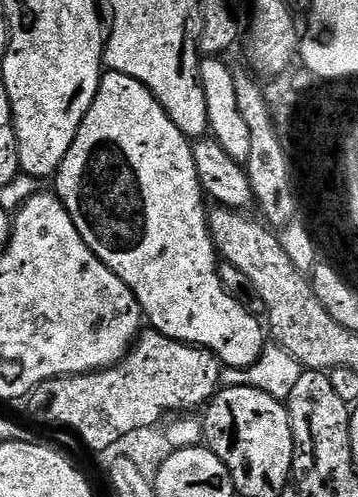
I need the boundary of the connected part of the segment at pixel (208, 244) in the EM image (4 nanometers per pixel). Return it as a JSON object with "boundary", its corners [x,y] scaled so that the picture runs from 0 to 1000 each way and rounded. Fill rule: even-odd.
{"boundary":[[[291,145],[288,157],[277,163],[271,191],[204,280],[204,296],[193,296],[165,346],[148,358],[148,370],[154,370],[148,380],[165,404],[182,416],[182,425],[193,425],[215,465],[226,465],[226,481],[237,481],[237,489],[260,505],[260,513],[271,513],[271,521],[282,521],[282,529],[293,529],[293,537],[313,541],[355,571],[360,586],[372,586],[388,620],[399,626],[408,652],[430,668],[520,694],[556,694],[609,718],[615,736],[640,742],[690,742],[718,730],[740,696],[740,682],[735,682],[740,662],[715,632],[684,626],[684,618],[673,618],[673,610],[662,610],[662,602],[651,602],[651,594],[640,594],[640,586],[628,586],[612,559],[617,525],[606,515],[601,483],[589,479],[584,421],[581,414],[567,414],[573,390],[556,366],[550,336],[539,328],[536,286],[483,247],[483,239],[472,239],[472,231],[450,215],[450,207],[439,207],[430,191],[402,171],[383,167],[383,159],[360,159],[360,151],[338,151],[335,147]]]}

